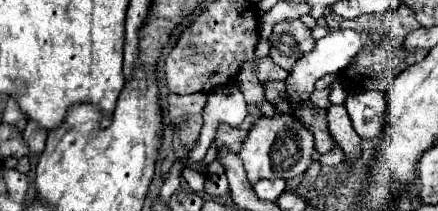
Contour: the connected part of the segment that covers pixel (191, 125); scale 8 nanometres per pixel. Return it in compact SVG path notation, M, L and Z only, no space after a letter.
M196 92L188 96L178 96L170 94L168 96L168 114L170 114L170 124L176 128L176 134L188 150L194 148L200 130L202 130L202 112L206 106L206 94Z

